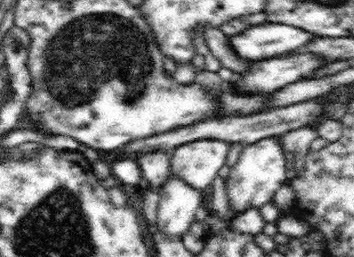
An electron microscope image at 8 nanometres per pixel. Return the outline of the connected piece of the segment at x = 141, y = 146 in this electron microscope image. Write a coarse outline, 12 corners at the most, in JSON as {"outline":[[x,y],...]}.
{"outline":[[312,99],[196,124],[124,144],[168,151],[200,139],[244,147],[308,126],[326,112]]}

